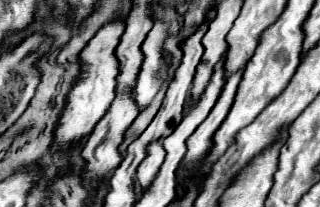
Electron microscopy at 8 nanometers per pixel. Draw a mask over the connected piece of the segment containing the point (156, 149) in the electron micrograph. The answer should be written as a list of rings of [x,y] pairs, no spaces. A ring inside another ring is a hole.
[[[156,140],[156,142],[152,142],[148,146],[148,156],[146,156],[146,160],[140,164],[140,168],[136,172],[136,180],[140,182],[142,190],[148,190],[152,186],[152,178],[156,178],[160,166],[164,162],[164,156],[166,154],[164,154],[164,146],[160,144],[160,140]]]

